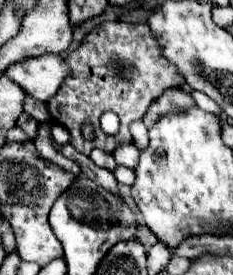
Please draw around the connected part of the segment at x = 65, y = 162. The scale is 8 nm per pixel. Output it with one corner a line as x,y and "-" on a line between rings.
40,123
38,135
36,135
36,139
34,139
34,145
36,145
36,149
38,149
38,153
40,153
42,159
58,165
60,169
64,169
64,171
68,171
68,173
74,173
74,175
80,173
80,169
78,169
76,163
72,163
70,159
66,159
62,153
56,151
56,147
54,147
54,143
52,143
50,123

